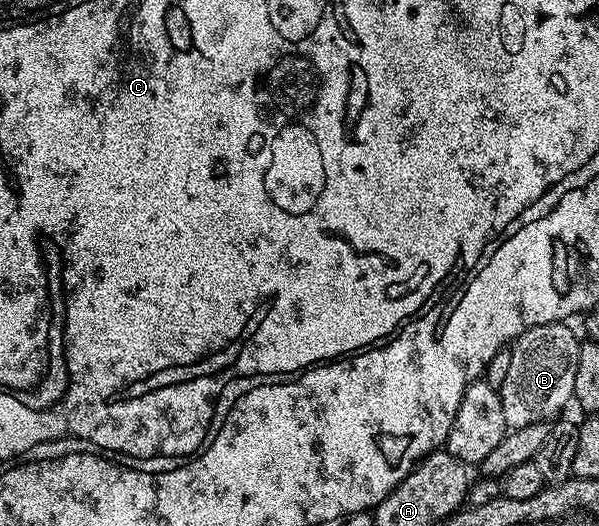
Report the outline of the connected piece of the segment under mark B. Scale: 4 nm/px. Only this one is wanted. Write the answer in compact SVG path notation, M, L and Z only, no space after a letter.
M567 322L541 324L529 328L510 343L509 372L497 387L501 412L505 412L505 424L510 429L525 428L525 424L551 422L562 415L559 413L567 405L572 405L581 338L569 327Z

